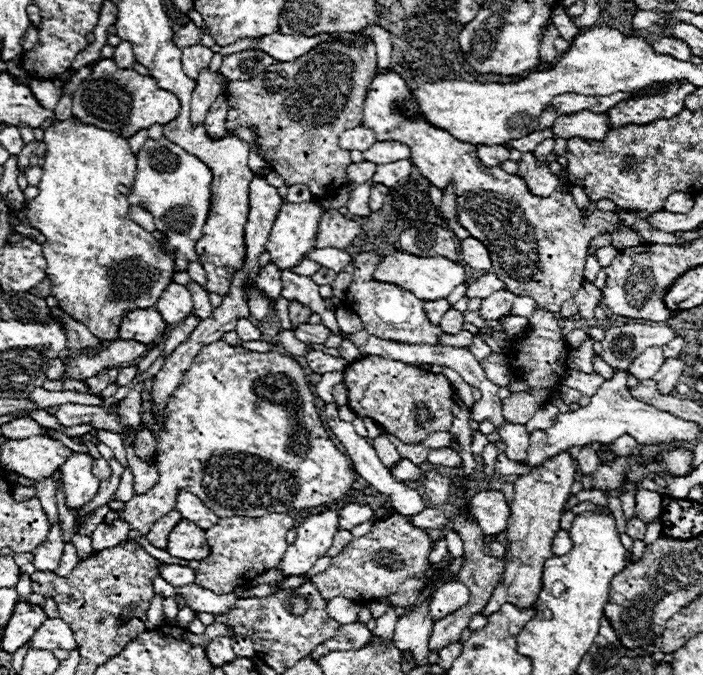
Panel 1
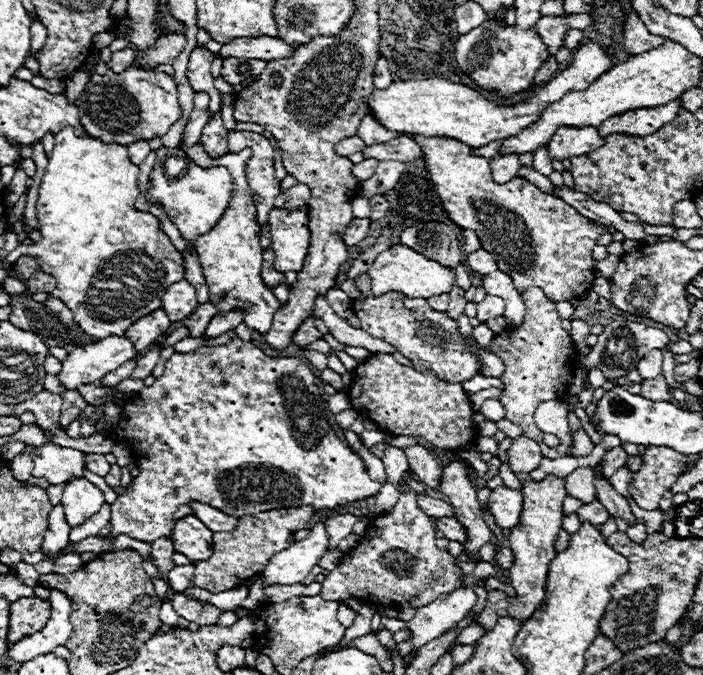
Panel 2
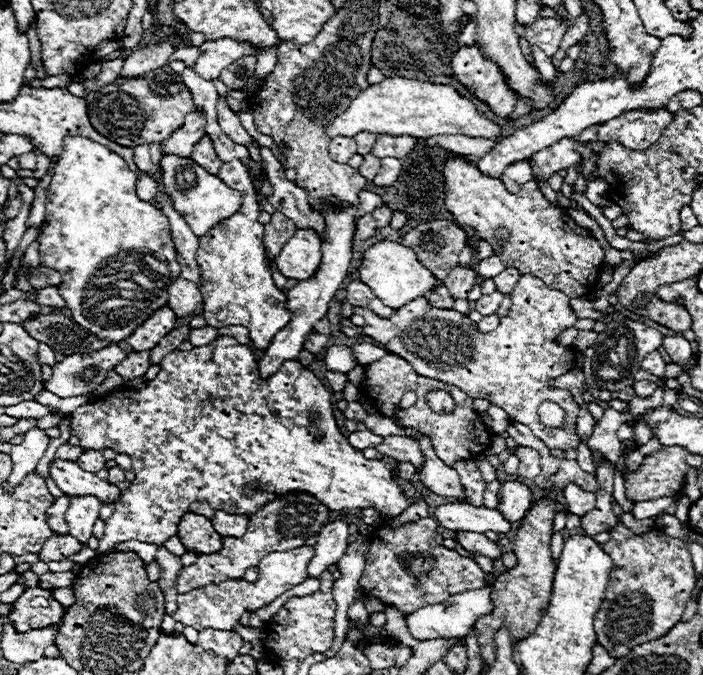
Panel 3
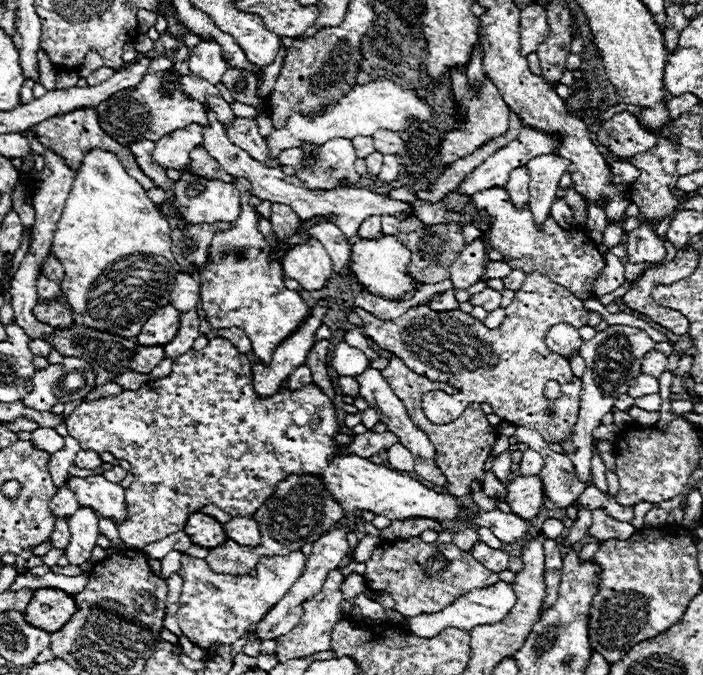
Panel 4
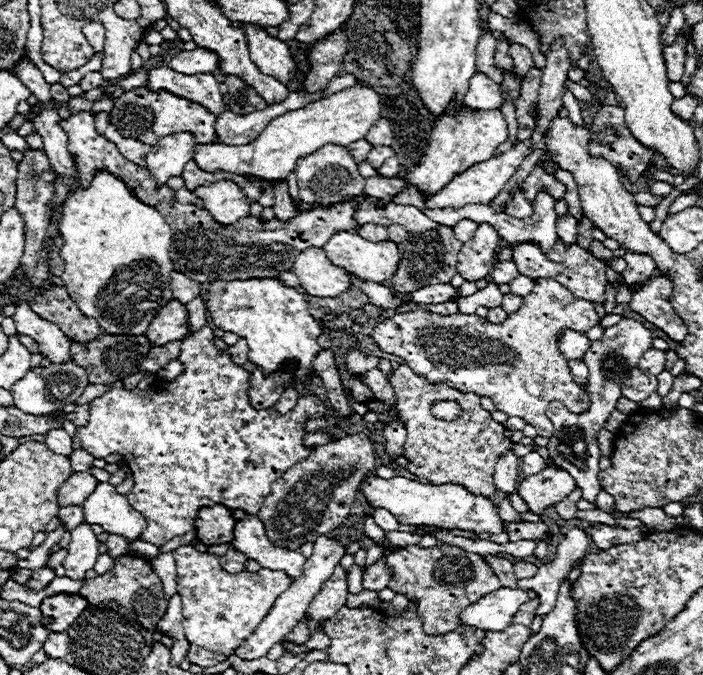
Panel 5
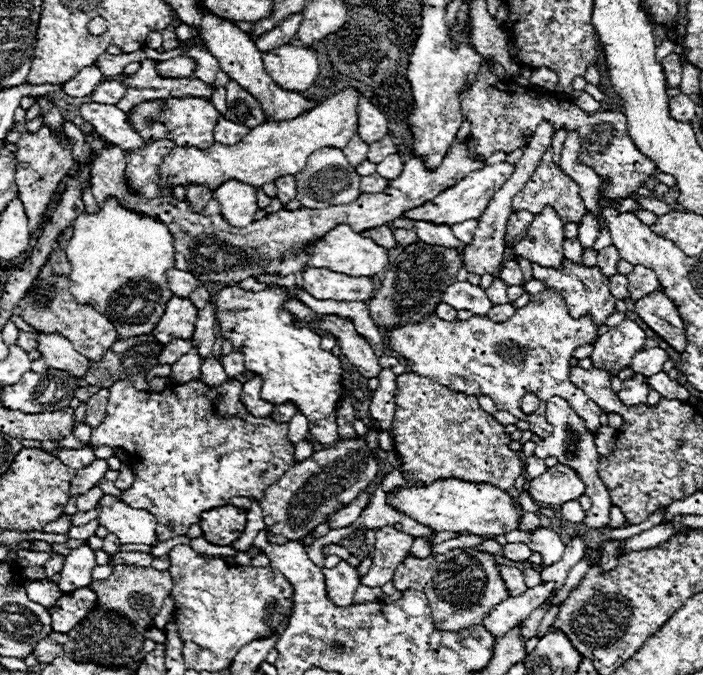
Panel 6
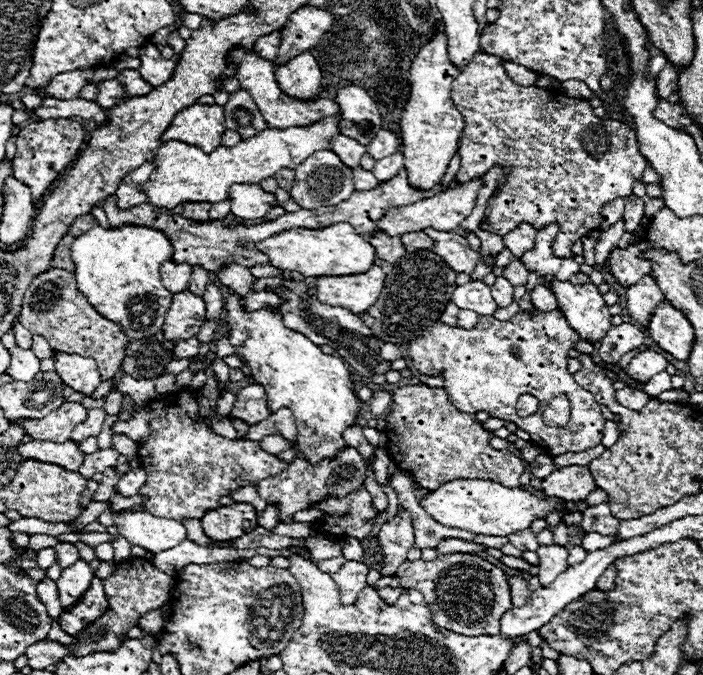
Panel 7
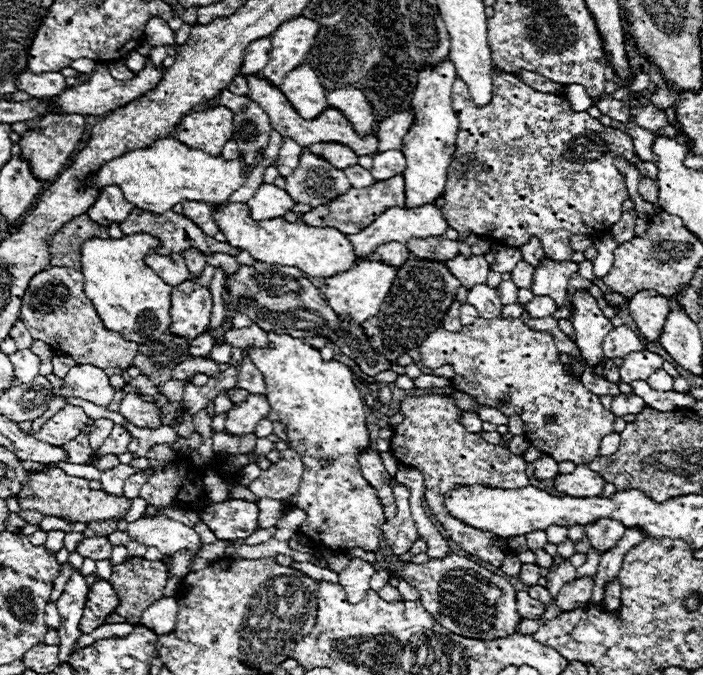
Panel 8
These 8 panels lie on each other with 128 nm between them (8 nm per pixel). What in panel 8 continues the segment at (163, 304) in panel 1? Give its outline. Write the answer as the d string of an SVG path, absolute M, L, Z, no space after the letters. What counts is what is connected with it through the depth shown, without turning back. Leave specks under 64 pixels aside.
M148 254L144 258L144 264L148 268L152 268L166 284L180 284L180 280L188 278L188 268L184 264L184 258L180 254L170 254L170 256L162 256L162 254Z

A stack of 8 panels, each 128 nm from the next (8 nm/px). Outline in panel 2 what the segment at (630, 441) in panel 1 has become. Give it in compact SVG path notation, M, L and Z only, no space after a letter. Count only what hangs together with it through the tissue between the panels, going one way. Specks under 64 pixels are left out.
M622 446L610 450L610 452L604 456L604 464L602 464L602 472L604 472L604 476L610 478L620 466L624 466L626 456L628 456L628 454L622 450Z

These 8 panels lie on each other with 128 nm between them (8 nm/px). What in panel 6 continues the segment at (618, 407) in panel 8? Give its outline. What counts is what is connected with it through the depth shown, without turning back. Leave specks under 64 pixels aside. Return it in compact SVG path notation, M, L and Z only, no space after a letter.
M634 374L632 380L624 380L622 390L618 392L618 398L626 406L636 406L636 404L646 402L646 398L648 398L648 386L642 380L644 380L644 376L640 376L640 374Z

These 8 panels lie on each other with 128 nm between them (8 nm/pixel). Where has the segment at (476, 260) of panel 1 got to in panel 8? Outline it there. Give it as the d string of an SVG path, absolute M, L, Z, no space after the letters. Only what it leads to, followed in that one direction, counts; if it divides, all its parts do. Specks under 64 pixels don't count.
M520 260L510 274L512 274L512 282L518 288L530 288L532 280L534 280L534 266L528 264L528 262L524 262L524 260Z

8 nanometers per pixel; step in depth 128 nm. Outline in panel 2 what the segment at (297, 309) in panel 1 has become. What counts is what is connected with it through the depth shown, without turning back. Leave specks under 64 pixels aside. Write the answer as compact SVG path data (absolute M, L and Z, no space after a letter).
M306 320L306 322L298 328L298 332L296 332L296 336L294 336L294 344L298 344L298 346L302 348L302 346L308 346L308 344L320 340L320 338L322 338L322 334L316 330L314 320Z

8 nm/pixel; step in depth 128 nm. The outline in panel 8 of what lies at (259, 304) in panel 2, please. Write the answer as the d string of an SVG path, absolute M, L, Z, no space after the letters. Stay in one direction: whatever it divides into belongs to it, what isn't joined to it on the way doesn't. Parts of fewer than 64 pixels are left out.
M268 332L268 340L274 344L272 348L248 350L250 360L258 366L258 370L264 376L266 398L272 408L266 418L270 422L282 422L286 426L290 450L294 450L306 466L298 492L282 506L306 512L306 520L300 526L300 532L312 544L322 544L332 552L348 552L354 548L362 548L364 552L376 552L384 536L382 524L386 522L386 518L384 518L384 506L380 504L376 490L368 484L358 466L358 456L370 450L370 434L366 428L366 406L354 384L354 374L336 360L324 362L320 358L320 352L302 342L300 338Z

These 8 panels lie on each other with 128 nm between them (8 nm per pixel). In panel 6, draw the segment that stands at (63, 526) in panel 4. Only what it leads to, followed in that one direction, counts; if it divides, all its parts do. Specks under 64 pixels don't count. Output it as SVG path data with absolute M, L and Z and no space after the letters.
M92 488L92 490L88 490L86 494L82 494L82 496L78 498L78 510L80 510L80 512L92 510L92 508L100 502L102 496L104 496L104 492L102 492L100 488Z

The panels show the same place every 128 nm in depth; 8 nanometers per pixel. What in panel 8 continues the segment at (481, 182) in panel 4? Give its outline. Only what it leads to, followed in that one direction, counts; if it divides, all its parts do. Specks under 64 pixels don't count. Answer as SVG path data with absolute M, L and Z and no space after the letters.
M428 204L424 208L390 208L388 212L380 214L368 228L364 228L358 234L350 234L348 240L354 246L354 252L358 258L368 258L372 252L376 252L378 246L388 244L388 242L400 242L406 244L410 238L430 238L430 236L442 236L444 230L448 228L446 220L442 218L442 210L436 208L436 204Z

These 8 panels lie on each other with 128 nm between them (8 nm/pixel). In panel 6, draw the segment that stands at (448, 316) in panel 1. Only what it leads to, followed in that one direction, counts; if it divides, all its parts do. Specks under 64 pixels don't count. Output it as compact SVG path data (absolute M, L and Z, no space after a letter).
M544 122L544 124L540 124L540 126L536 128L536 134L532 136L528 148L524 150L524 156L520 158L520 162L518 162L516 170L512 172L512 176L510 176L510 178L504 182L504 186L494 194L494 198L490 200L490 204L488 204L484 216L480 216L480 220L478 220L480 224L478 224L478 228L476 228L476 232L474 232L474 240L472 240L472 242L466 246L466 250L464 250L464 268L466 268L468 272L480 274L480 276L482 276L482 274L494 274L494 276L496 276L496 272L500 272L502 262L504 262L504 250L506 250L506 246L504 246L504 234L506 234L506 222L508 222L510 208L512 208L512 198L524 188L524 184L528 182L528 178L530 178L532 172L536 170L536 166L538 166L542 154L548 150L550 144L552 144L552 126L550 126L548 122Z

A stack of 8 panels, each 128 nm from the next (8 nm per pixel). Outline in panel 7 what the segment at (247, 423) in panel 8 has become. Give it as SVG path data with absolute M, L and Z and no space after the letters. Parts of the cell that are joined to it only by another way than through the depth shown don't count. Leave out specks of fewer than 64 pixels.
M248 384L238 392L230 418L238 418L248 426L252 426L268 416L270 416L270 410L266 406L266 392L260 384Z

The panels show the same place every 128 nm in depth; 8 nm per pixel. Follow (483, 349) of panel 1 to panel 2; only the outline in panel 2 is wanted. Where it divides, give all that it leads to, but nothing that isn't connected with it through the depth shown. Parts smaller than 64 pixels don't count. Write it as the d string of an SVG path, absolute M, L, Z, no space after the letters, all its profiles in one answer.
M482 322L480 326L476 326L474 330L472 330L472 334L474 334L474 338L476 338L476 342L480 344L480 346L484 346L484 344L488 344L490 340L492 340L492 336L494 336L494 332Z

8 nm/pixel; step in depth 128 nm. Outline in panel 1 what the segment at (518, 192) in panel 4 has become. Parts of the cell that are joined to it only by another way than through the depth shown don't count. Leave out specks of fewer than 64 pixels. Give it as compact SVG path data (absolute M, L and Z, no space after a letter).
M478 146L478 158L484 166L488 168L494 168L494 166L500 166L502 162L510 160L510 152L504 148L504 146L496 146L496 148L484 148L484 146Z

